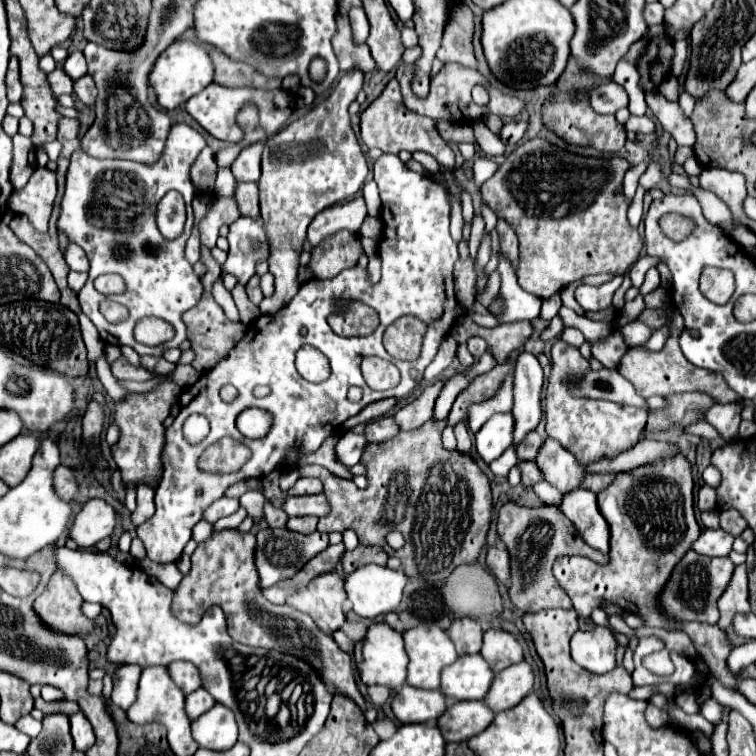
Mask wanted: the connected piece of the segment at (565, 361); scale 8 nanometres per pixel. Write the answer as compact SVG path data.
M560 339L552 345L552 371L546 389L546 433L548 437L560 441L564 449L568 449L580 465L590 465L598 459L614 459L626 449L632 449L640 441L640 433L646 425L648 411L640 407L620 405L602 399L576 399L570 393L570 385L590 369L590 363L580 355L580 351L572 345L562 343Z

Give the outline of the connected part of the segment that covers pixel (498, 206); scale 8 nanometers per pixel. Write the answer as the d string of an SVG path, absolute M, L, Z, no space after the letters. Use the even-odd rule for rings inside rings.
M530 139L514 149L482 185L484 203L518 235L518 283L528 293L548 299L584 275L624 275L638 259L642 239L626 219L630 201L624 199L624 193L614 195L628 167L628 161L620 157L580 157L544 139ZM582 213L588 213L590 219L586 227L582 227Z

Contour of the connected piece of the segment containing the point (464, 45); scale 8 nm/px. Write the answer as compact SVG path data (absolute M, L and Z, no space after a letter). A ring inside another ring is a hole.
M460 3L460 7L452 7L452 19L448 19L448 27L444 29L444 39L436 57L442 63L454 61L474 69L476 59L472 51L472 33L474 21L470 7L466 3Z

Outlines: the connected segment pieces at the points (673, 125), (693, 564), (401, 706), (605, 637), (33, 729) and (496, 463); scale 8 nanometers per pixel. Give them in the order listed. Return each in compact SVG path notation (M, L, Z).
M654 93L654 95L646 95L646 102L654 117L660 121L662 129L668 131L678 145L688 145L688 147L694 145L696 141L694 127L690 119L684 117L684 111L678 101L666 101L660 93Z
M688 551L684 559L674 567L664 591L660 591L660 607L664 607L668 619L680 619L680 623L688 621L704 621L718 623L720 613L716 607L718 597L724 593L734 571L734 563L728 557L704 557L696 551Z
M402 685L392 699L392 713L400 723L426 723L446 711L446 697L440 691Z
M596 625L592 631L576 631L572 637L572 659L592 673L608 673L616 667L618 639L608 627Z
M26 715L26 717L22 717L22 719L16 721L16 727L18 727L22 733L26 733L28 737L36 737L36 735L40 733L40 729L42 729L42 723L36 721L32 715Z
M508 447L508 449L498 457L498 459L494 459L494 461L490 463L490 469L492 469L496 475L506 477L506 475L508 475L508 471L510 471L516 463L518 463L516 453L514 453L514 449L512 449L512 447Z

